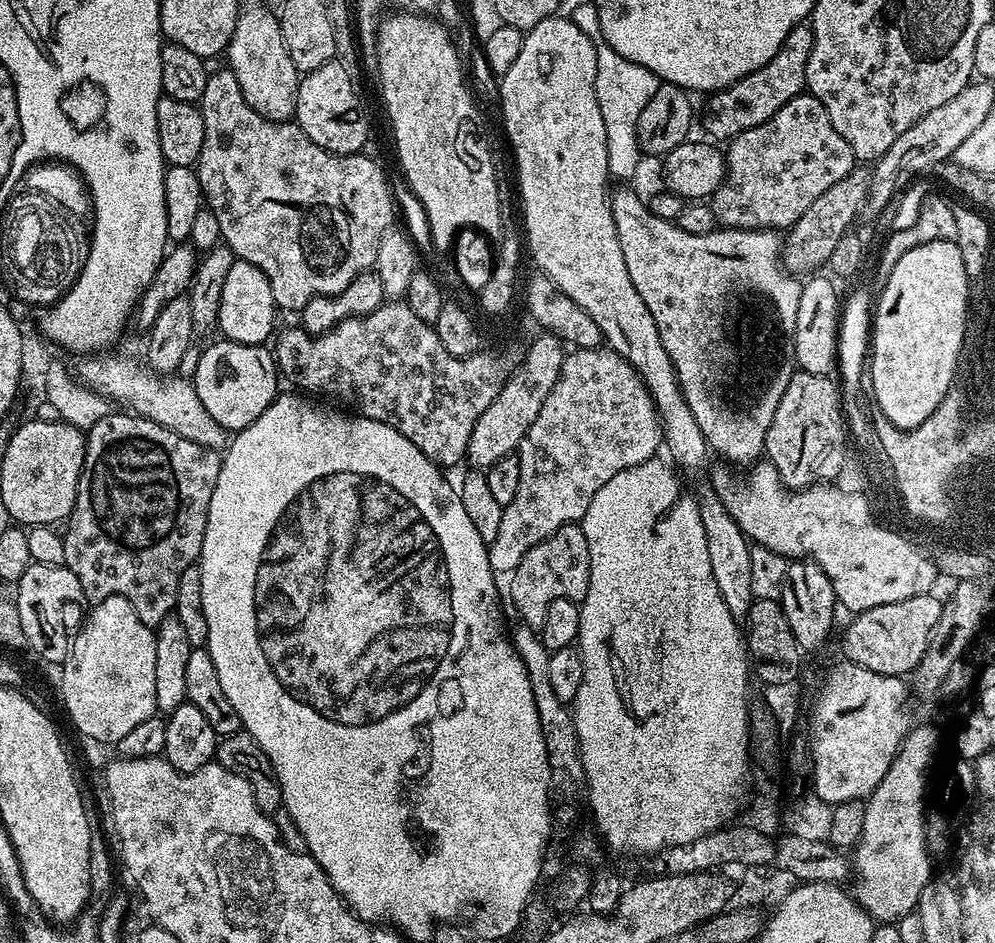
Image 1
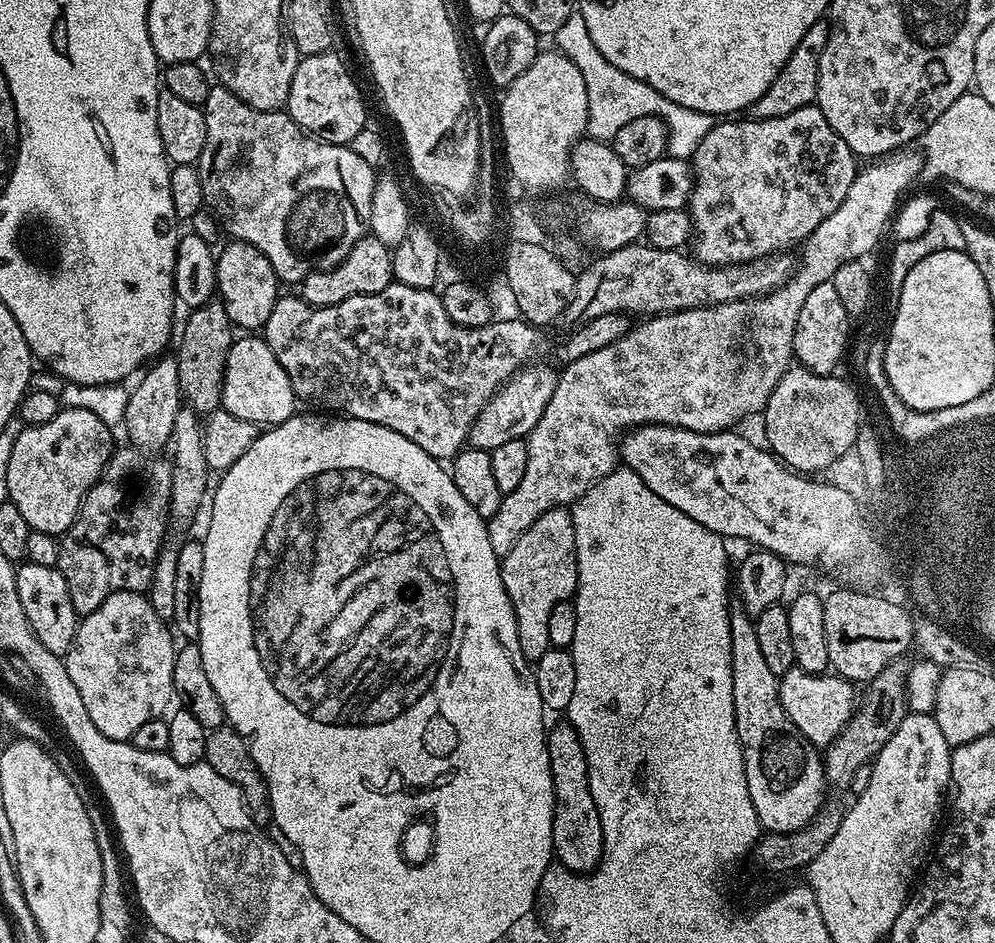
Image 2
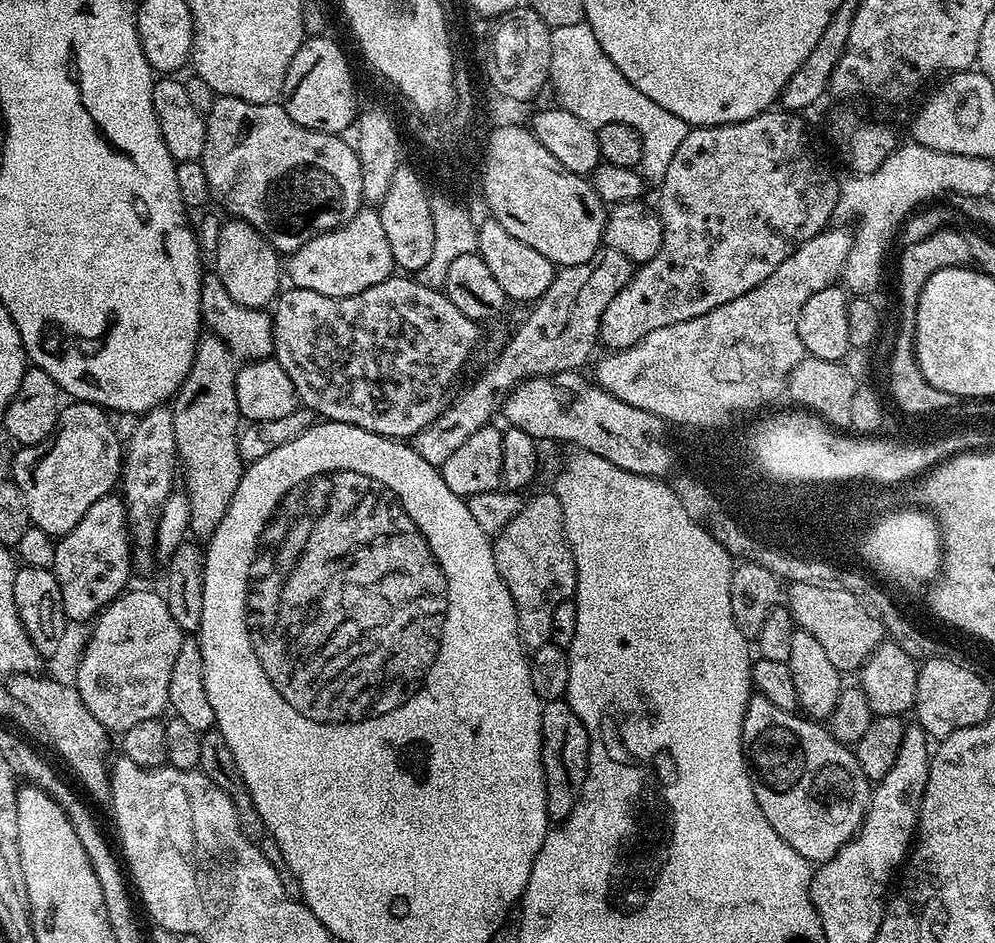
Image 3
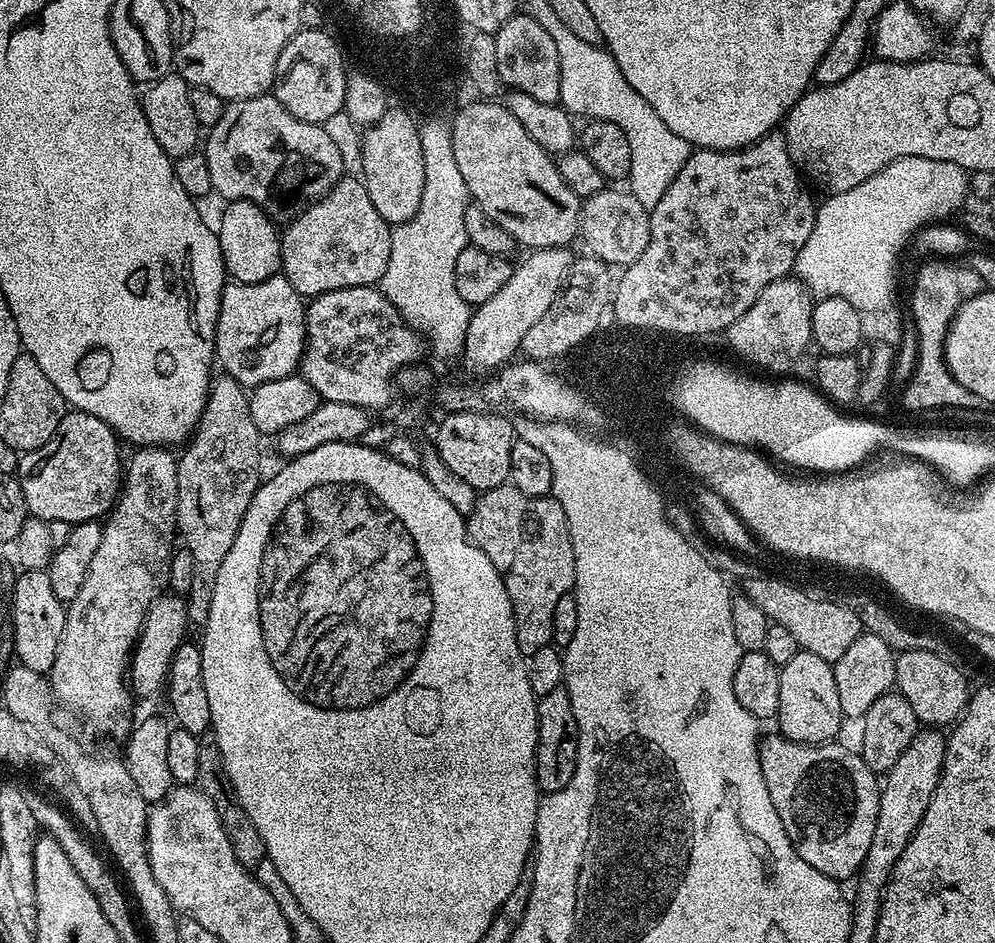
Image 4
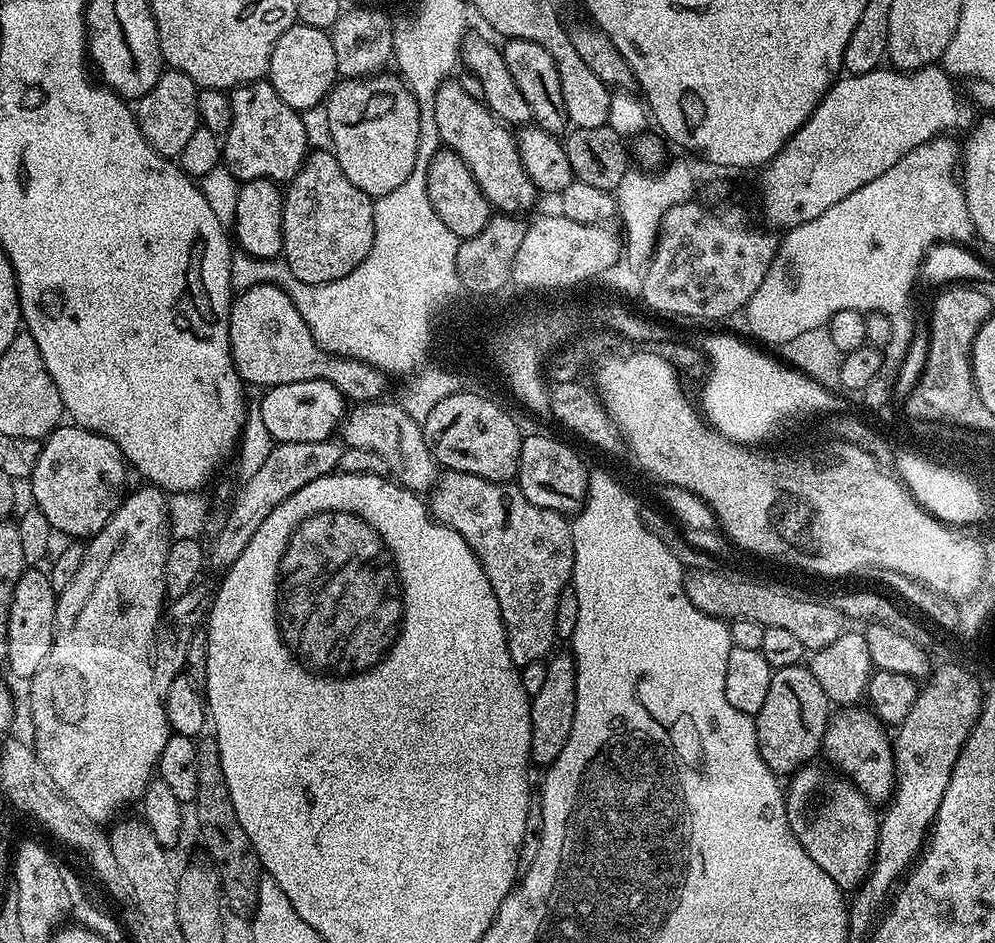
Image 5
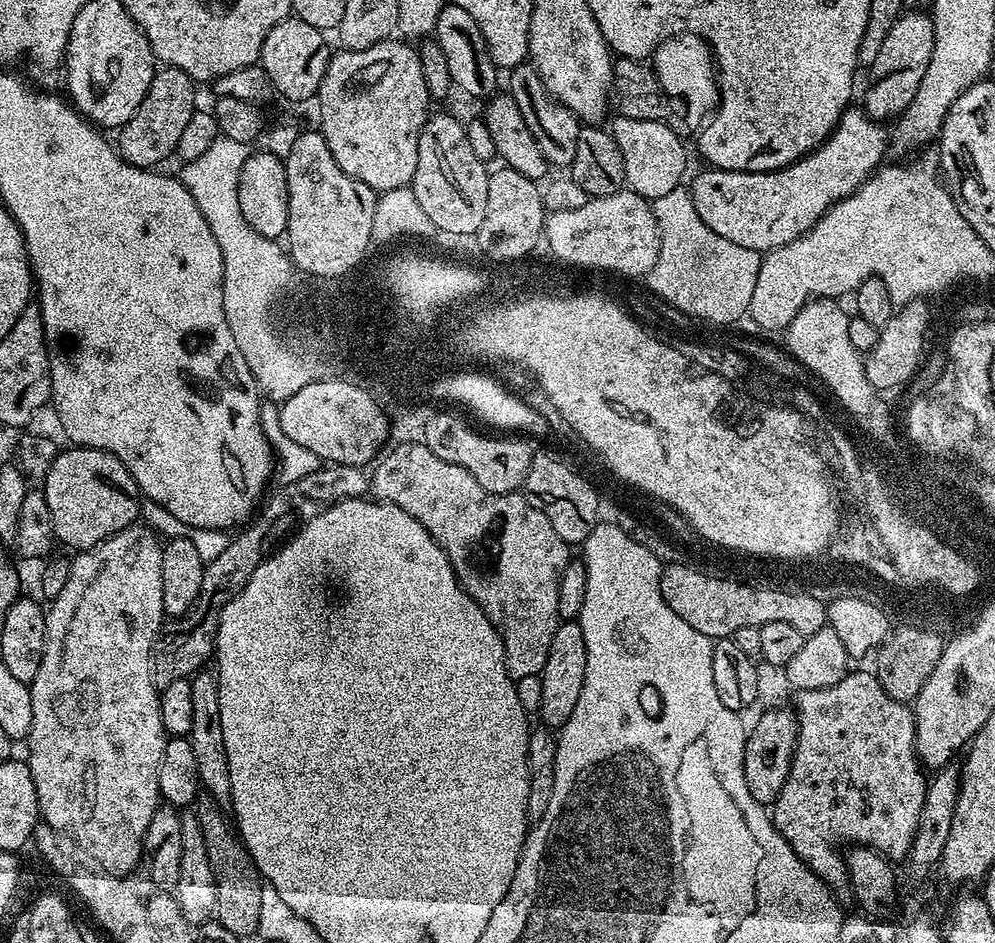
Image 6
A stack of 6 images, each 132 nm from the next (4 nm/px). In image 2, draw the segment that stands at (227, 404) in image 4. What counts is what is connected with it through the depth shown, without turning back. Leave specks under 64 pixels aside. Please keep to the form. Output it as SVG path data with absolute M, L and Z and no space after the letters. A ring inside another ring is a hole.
M209 302L187 313L184 329L179 329L180 356L175 357L178 366L178 382L183 399L198 413L215 412L221 407L220 391L224 385L224 367L228 351L234 339L234 325L223 303Z

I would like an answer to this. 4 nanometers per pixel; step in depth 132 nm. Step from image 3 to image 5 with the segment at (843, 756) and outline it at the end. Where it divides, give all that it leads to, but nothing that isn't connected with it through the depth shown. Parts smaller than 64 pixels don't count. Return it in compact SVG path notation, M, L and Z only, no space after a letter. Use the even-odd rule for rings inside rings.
M820 762L805 764L791 773L788 782L784 809L794 838L802 842L802 850L834 878L839 888L852 894L867 878L875 858L880 826L877 809L848 777Z

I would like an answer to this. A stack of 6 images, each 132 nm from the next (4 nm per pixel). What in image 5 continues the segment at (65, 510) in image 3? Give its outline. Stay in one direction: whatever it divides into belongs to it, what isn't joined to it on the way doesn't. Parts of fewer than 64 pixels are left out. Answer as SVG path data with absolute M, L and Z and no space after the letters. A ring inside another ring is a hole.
M59 426L53 429L40 445L38 462L34 462L30 477L32 496L36 499L33 501L35 507L39 508L42 514L46 514L46 522L50 522L50 526L57 533L65 532L68 538L91 538L104 529L106 522L110 522L110 518L120 508L120 501L126 495L126 461L118 446L110 442L110 438L79 426L67 427Z

